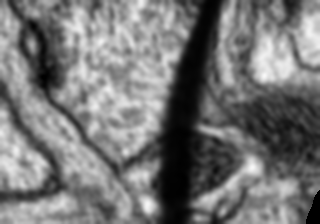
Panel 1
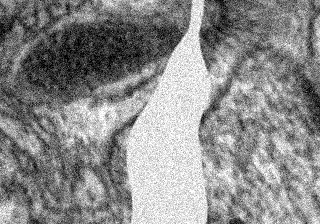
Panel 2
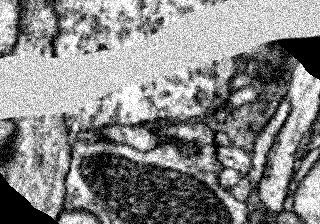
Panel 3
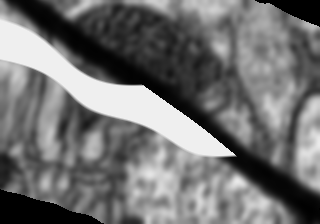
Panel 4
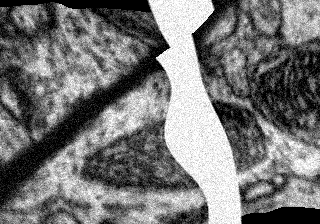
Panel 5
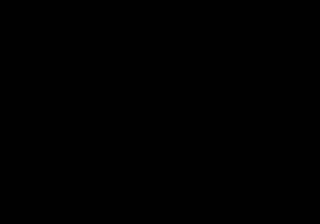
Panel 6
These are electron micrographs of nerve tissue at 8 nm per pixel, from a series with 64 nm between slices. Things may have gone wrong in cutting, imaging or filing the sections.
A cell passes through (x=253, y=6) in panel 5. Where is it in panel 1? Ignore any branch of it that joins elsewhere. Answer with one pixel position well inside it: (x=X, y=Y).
(x=243, y=37)

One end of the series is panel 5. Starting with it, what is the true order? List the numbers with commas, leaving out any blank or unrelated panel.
5, 1, 3, 4, 2

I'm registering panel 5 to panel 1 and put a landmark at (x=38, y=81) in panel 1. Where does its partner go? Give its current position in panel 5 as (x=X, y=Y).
(x=21, y=125)

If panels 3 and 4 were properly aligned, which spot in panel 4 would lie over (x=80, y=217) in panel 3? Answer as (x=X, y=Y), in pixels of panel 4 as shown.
(x=212, y=13)

